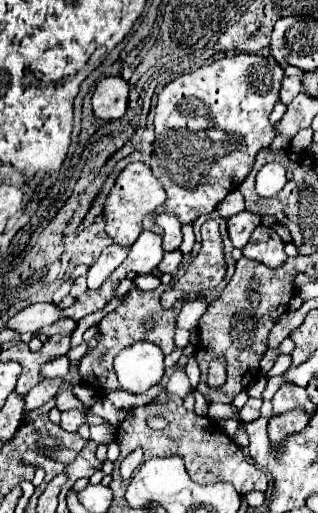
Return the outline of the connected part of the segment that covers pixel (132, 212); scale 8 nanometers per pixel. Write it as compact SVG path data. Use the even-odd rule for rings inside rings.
M144 162L128 164L122 174L118 176L112 194L106 198L104 204L104 216L106 216L106 234L112 238L112 242L120 242L122 246L132 246L140 232L142 232L142 218L150 212L154 212L160 204L164 204L166 192L152 174L150 166Z

